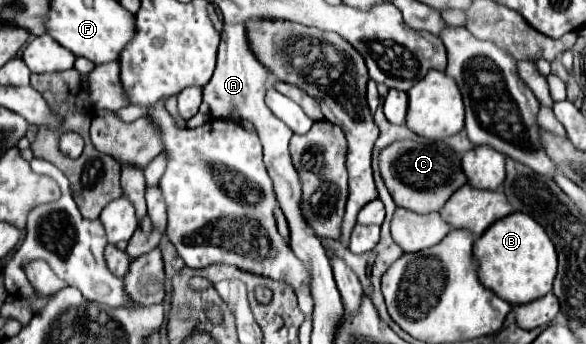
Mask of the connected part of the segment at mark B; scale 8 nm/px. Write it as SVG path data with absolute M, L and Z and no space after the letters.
M516 211L502 221L496 221L490 225L490 229L486 229L482 237L474 241L472 249L474 261L478 263L476 267L480 283L510 305L530 303L552 291L552 281L556 277L558 265L556 249L546 231L526 213Z

